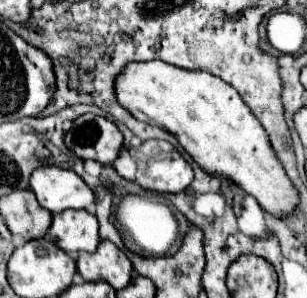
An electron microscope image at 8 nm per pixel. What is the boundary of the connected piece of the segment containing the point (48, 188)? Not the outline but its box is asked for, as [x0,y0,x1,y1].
[30,168,94,214]

